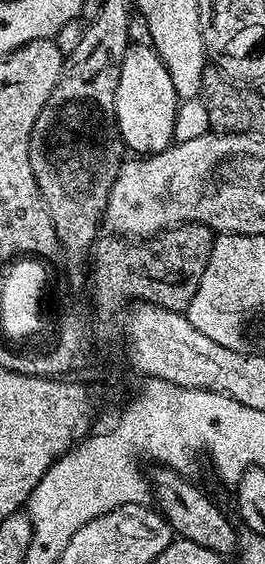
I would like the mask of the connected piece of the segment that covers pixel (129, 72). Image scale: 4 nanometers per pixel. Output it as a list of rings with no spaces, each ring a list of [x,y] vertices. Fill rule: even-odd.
[[[134,43],[123,54],[112,119],[115,132],[133,154],[161,152],[174,143],[179,99],[167,66],[152,46]],[[118,132],[118,133],[117,133]]]

